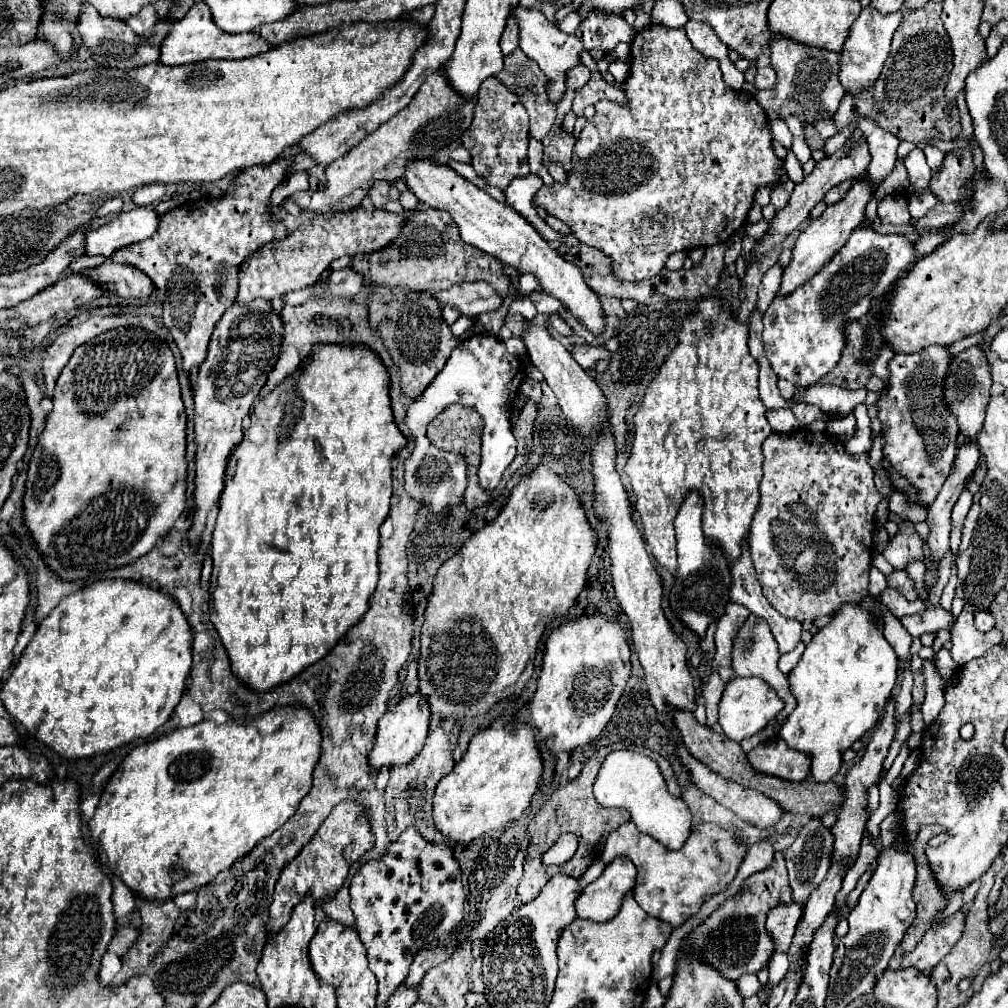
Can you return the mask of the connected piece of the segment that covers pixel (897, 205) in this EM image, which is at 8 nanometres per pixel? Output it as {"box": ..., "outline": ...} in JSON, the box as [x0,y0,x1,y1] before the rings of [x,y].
{"box":[877,195,911,225],"outline":[[[887,195],[879,203],[877,213],[883,223],[901,225],[901,223],[909,223],[909,219],[911,219],[911,215],[907,211],[907,199],[893,199],[893,195]]]}

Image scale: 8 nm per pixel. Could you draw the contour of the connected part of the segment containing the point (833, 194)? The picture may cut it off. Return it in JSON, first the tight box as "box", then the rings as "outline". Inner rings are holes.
{"box":[825,177,861,205],"outline":[[[853,177],[853,179],[849,179],[849,181],[843,181],[841,185],[837,185],[837,187],[833,187],[827,195],[825,195],[825,203],[827,205],[833,205],[833,203],[837,203],[837,201],[841,201],[843,197],[845,197],[845,193],[853,187],[853,181],[855,179],[861,179],[861,177]]]}

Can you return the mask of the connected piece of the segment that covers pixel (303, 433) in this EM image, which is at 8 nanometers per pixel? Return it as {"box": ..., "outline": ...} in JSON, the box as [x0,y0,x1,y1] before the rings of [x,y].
{"box":[211,345,405,693],"outline":[[[317,345],[313,349],[313,359],[301,367],[295,375],[287,377],[275,391],[269,393],[259,405],[253,407],[251,425],[243,431],[241,443],[233,449],[227,461],[225,471],[225,489],[219,499],[219,515],[213,531],[211,543],[211,559],[213,559],[213,577],[217,585],[211,593],[211,623],[215,625],[225,651],[229,653],[229,661],[233,665],[233,675],[239,681],[245,681],[253,693],[265,693],[265,689],[273,689],[273,685],[281,685],[281,681],[289,681],[307,669],[309,665],[321,661],[325,653],[353,627],[369,609],[371,595],[375,591],[379,579],[377,565],[377,549],[379,549],[379,525],[389,513],[391,499],[391,463],[389,459],[405,447],[405,437],[393,423],[391,403],[389,403],[389,375],[379,361],[379,357],[367,347],[343,347],[343,345]]]}

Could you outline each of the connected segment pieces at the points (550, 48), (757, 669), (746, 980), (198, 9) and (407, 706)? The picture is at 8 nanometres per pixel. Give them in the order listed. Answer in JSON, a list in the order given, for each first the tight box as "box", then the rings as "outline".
[{"box":[513,7,583,105],"outline":[[[517,7],[517,9],[513,9],[513,17],[517,19],[519,29],[521,29],[521,35],[519,35],[521,45],[519,47],[525,51],[525,55],[529,59],[537,61],[537,65],[541,67],[541,71],[547,77],[547,97],[549,97],[549,101],[553,105],[559,105],[563,101],[563,97],[565,97],[567,71],[581,63],[581,51],[583,51],[581,41],[575,35],[567,35],[567,33],[559,31],[557,25],[549,23],[547,17],[537,9]]]},{"box":[731,615,795,723],"outline":[[[749,615],[745,625],[741,627],[737,639],[735,639],[735,647],[733,647],[733,653],[731,653],[731,659],[733,659],[733,671],[735,671],[735,677],[761,677],[765,683],[771,685],[771,689],[781,697],[781,701],[785,703],[783,711],[777,715],[777,723],[783,723],[785,717],[789,717],[789,713],[795,709],[795,697],[791,695],[789,691],[789,683],[787,683],[787,677],[779,671],[777,667],[777,661],[779,661],[779,647],[777,647],[777,641],[775,637],[769,637],[769,623],[757,615]]]},{"box":[737,973,761,997],"outline":[[[747,973],[745,977],[739,977],[737,987],[739,987],[743,997],[753,997],[753,995],[757,995],[761,991],[761,983],[759,983],[757,975],[753,975],[753,973]]]},{"box":[159,1,269,65],"outline":[[[201,1],[195,3],[183,19],[175,21],[169,35],[161,43],[161,55],[159,63],[163,65],[187,65],[187,63],[197,63],[205,59],[245,59],[257,53],[267,51],[269,45],[257,35],[257,33],[239,33],[237,37],[229,33],[221,33],[217,25],[213,25],[209,7]]]},{"box":[369,693,429,773],"outline":[[[419,693],[413,697],[403,697],[397,703],[395,711],[389,711],[379,719],[375,745],[369,753],[369,769],[377,773],[381,767],[393,769],[397,765],[407,765],[409,761],[413,761],[413,757],[417,757],[417,753],[423,749],[427,729],[429,729],[429,707],[425,697]]]}]

